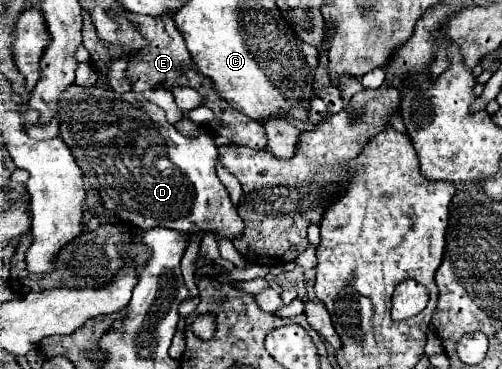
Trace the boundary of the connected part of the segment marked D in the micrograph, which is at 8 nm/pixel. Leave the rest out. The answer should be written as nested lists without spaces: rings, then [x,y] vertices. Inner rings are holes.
[[[75,83],[63,93],[57,121],[61,127],[61,139],[71,147],[85,179],[99,191],[103,205],[127,225],[139,229],[167,227],[179,233],[217,233],[231,241],[243,233],[245,223],[237,215],[227,189],[215,175],[217,145],[213,143],[213,135],[205,133],[203,127],[199,137],[185,137],[167,123],[165,111],[149,103],[141,93],[115,93],[101,85],[77,87]]]

